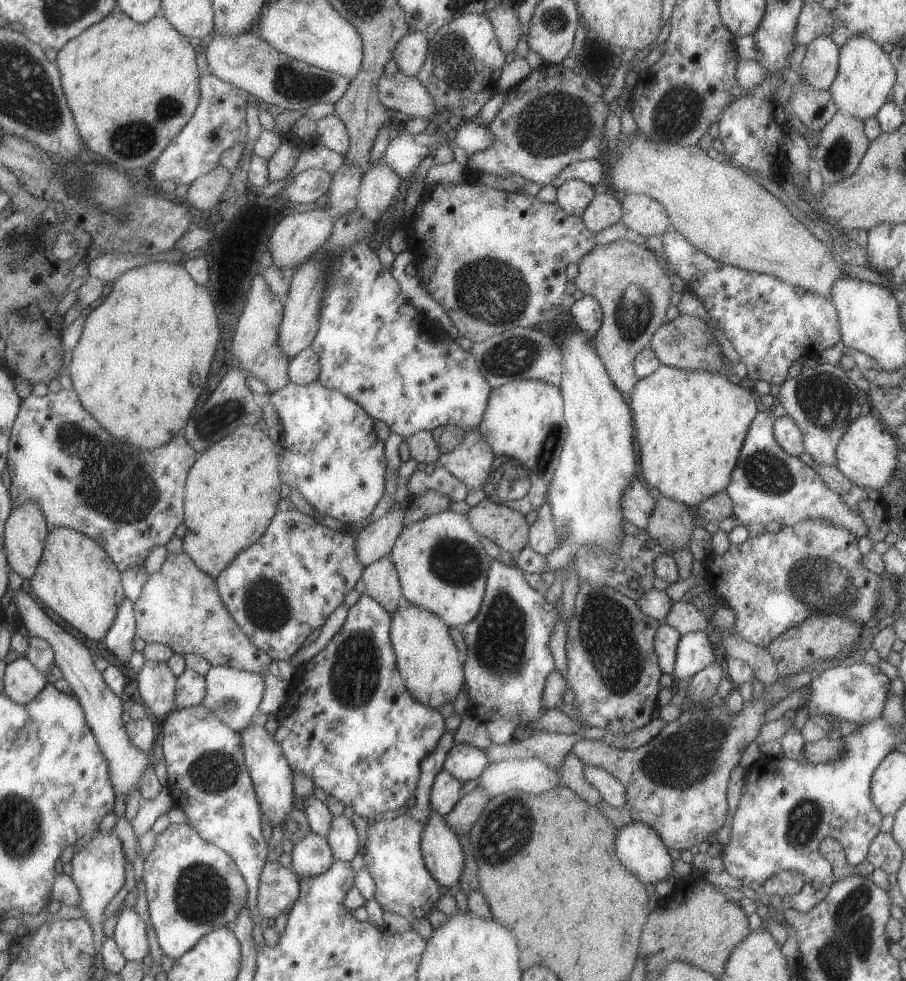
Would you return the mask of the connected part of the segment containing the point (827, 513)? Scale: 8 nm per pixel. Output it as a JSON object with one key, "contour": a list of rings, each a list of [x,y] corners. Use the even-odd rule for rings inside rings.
{"contour":[[[770,410],[758,412],[746,439],[738,463],[732,472],[732,481],[726,488],[738,523],[749,527],[752,524],[768,525],[778,522],[780,526],[793,526],[806,518],[822,518],[834,526],[842,526],[856,538],[868,537],[868,528],[862,516],[858,516],[824,484],[813,467],[807,466],[798,457],[784,452],[774,438],[774,420]]]}

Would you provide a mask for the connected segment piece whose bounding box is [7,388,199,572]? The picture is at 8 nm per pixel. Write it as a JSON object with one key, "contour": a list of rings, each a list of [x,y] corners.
{"contour":[[[61,389],[56,393],[48,393],[46,396],[30,395],[25,400],[21,400],[19,412],[14,422],[11,436],[9,439],[9,452],[7,457],[7,466],[10,476],[12,477],[12,487],[9,489],[12,506],[20,506],[24,500],[36,500],[42,508],[42,513],[46,518],[46,525],[49,530],[58,528],[58,526],[66,526],[74,528],[77,532],[82,532],[85,536],[92,538],[99,546],[106,550],[106,553],[112,558],[119,572],[132,568],[136,564],[144,564],[144,560],[148,558],[148,554],[153,546],[166,545],[175,535],[176,528],[184,523],[184,494],[186,478],[192,464],[198,460],[199,453],[192,448],[188,440],[181,432],[174,436],[168,444],[159,448],[136,448],[132,444],[124,444],[114,440],[110,434],[91,416],[80,403],[78,394],[74,389]]]}

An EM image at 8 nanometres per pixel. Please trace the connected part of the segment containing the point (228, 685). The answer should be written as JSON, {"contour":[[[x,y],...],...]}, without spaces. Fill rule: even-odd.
{"contour":[[[211,666],[205,676],[206,697],[202,700],[202,706],[214,712],[220,722],[240,733],[244,728],[253,724],[254,716],[259,712],[259,705],[266,692],[265,680],[258,672],[235,670],[228,666]]]}

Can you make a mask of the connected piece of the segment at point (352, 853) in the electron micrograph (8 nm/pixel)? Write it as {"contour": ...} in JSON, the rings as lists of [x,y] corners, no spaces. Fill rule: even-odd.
{"contour":[[[344,814],[333,816],[330,832],[326,836],[335,860],[351,862],[359,853],[359,838],[356,826]]]}

